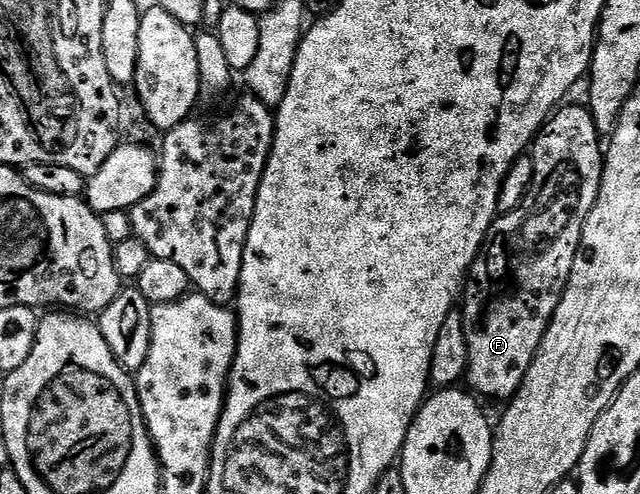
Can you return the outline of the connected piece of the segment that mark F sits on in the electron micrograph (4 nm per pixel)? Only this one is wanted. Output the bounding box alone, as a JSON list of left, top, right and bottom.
[459,103,605,402]

